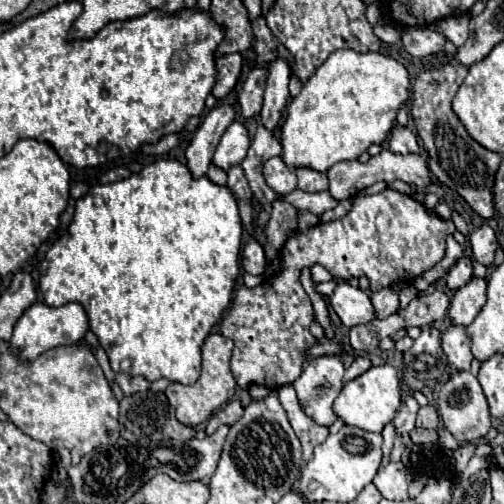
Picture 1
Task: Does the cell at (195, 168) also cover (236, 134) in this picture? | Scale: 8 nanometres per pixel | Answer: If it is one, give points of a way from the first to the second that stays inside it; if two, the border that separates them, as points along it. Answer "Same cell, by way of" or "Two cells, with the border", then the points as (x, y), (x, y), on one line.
Two cells, with the border (212, 163), (214, 152), (224, 132), (235, 121)

